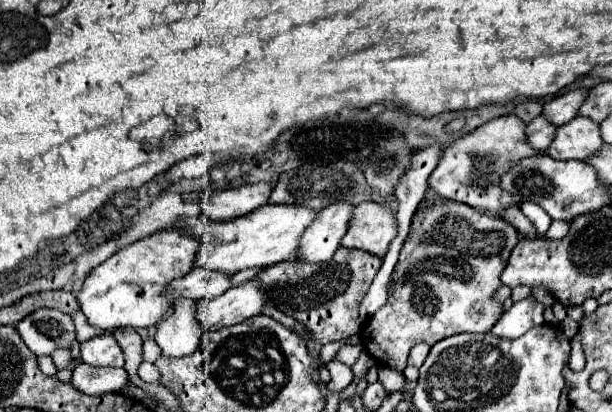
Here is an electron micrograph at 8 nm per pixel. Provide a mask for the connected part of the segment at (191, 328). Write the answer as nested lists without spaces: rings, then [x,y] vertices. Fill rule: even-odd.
[[[178,299],[174,303],[174,313],[158,325],[156,343],[166,357],[184,357],[192,355],[204,337],[204,327],[196,323],[196,299]]]

